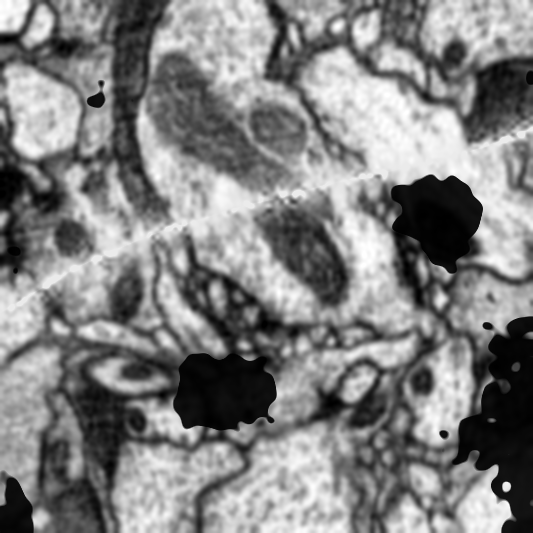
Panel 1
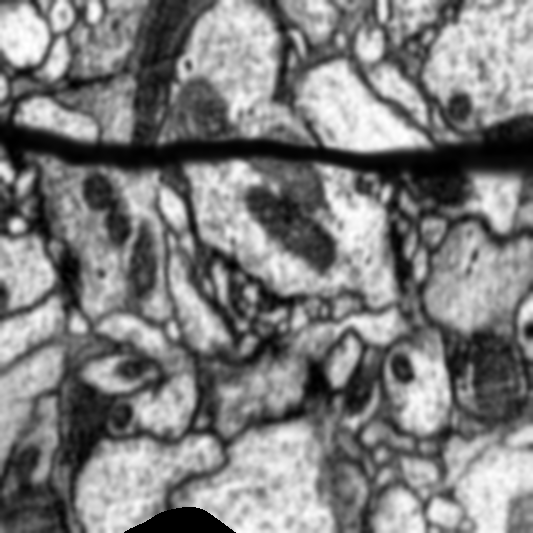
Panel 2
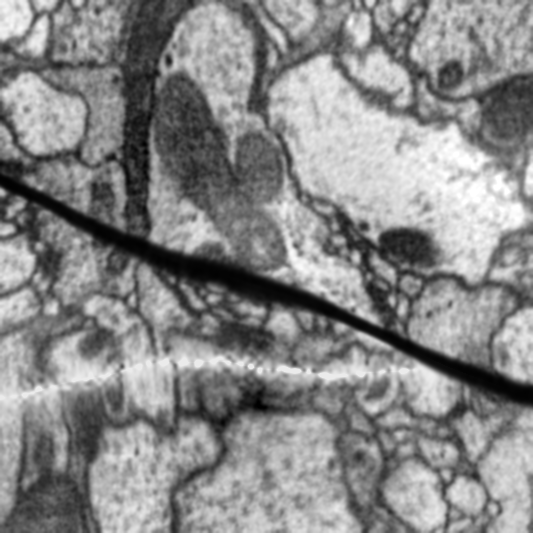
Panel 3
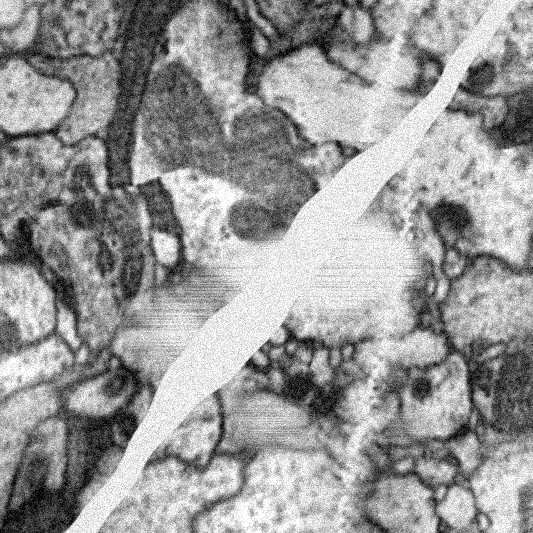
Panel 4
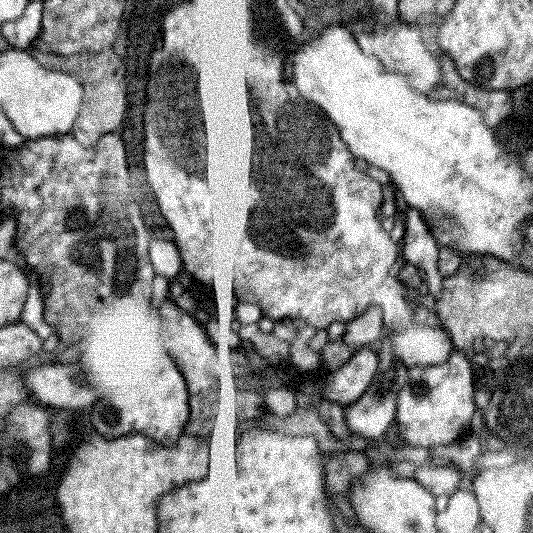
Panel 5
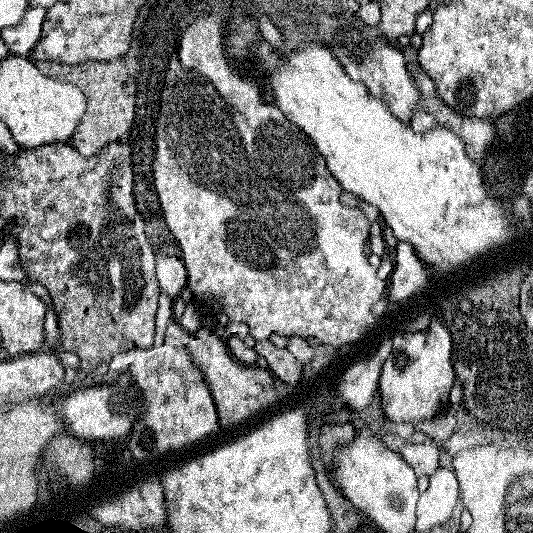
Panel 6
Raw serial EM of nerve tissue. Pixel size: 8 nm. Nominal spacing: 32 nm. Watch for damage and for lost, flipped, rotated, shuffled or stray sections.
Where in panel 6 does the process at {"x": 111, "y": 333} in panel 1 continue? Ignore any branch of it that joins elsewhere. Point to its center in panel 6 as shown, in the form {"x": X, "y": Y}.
{"x": 180, "y": 415}

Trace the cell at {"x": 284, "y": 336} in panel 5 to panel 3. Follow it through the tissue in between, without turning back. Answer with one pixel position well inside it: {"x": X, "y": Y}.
{"x": 253, "y": 307}

